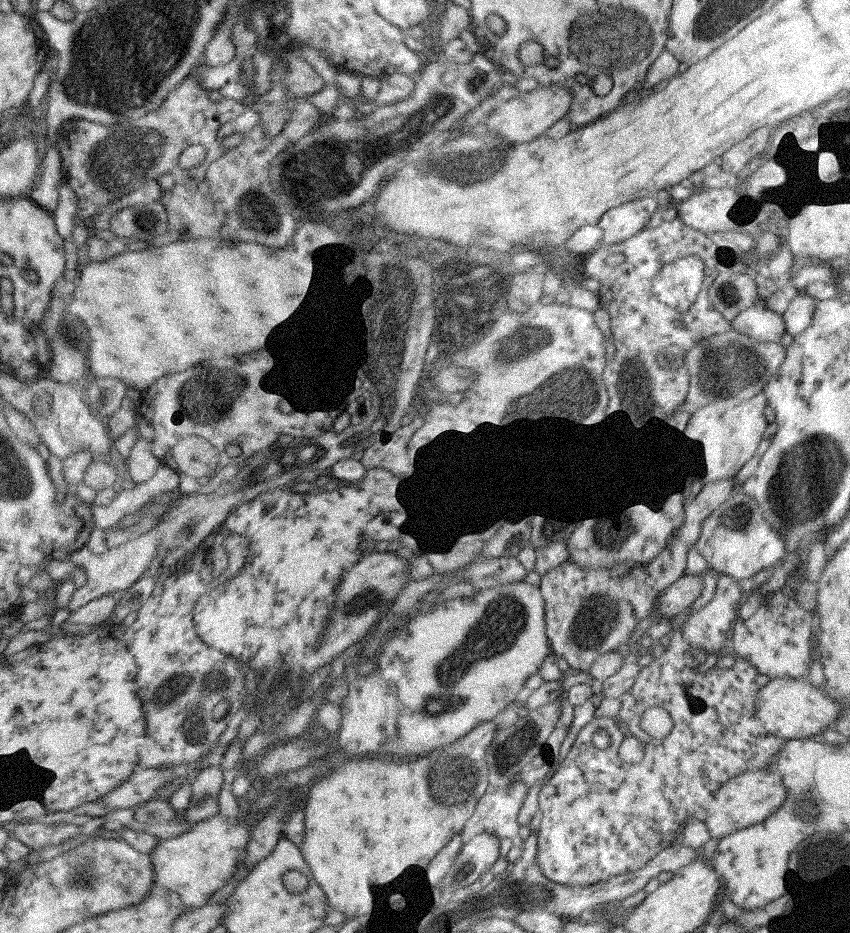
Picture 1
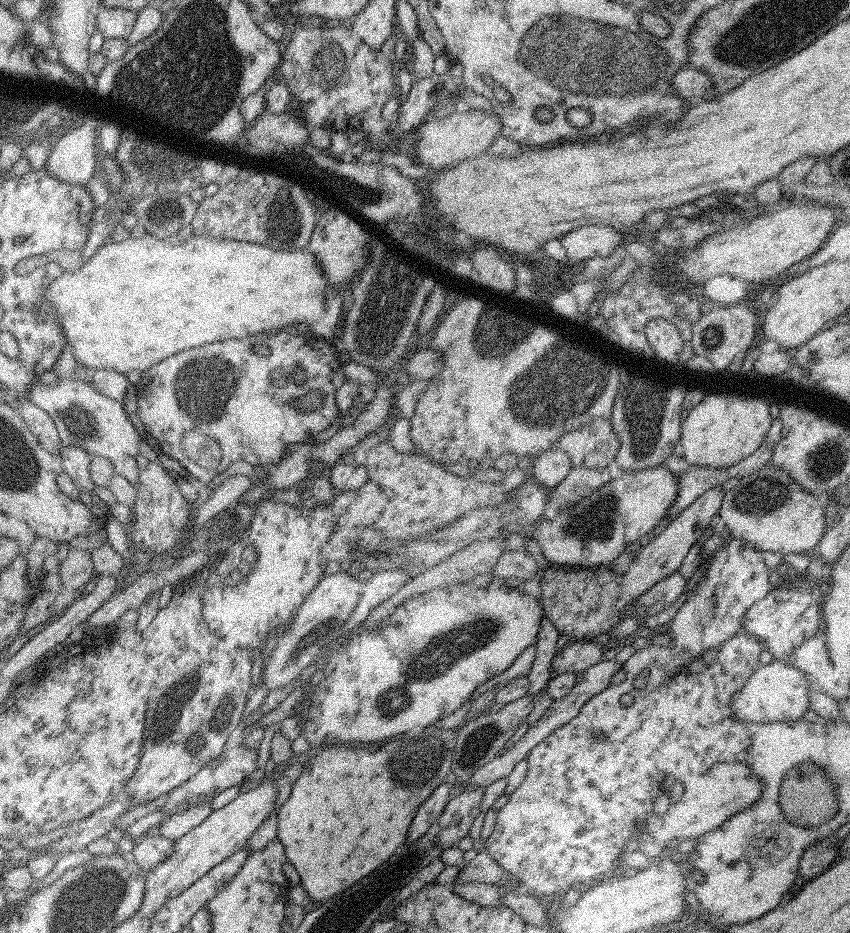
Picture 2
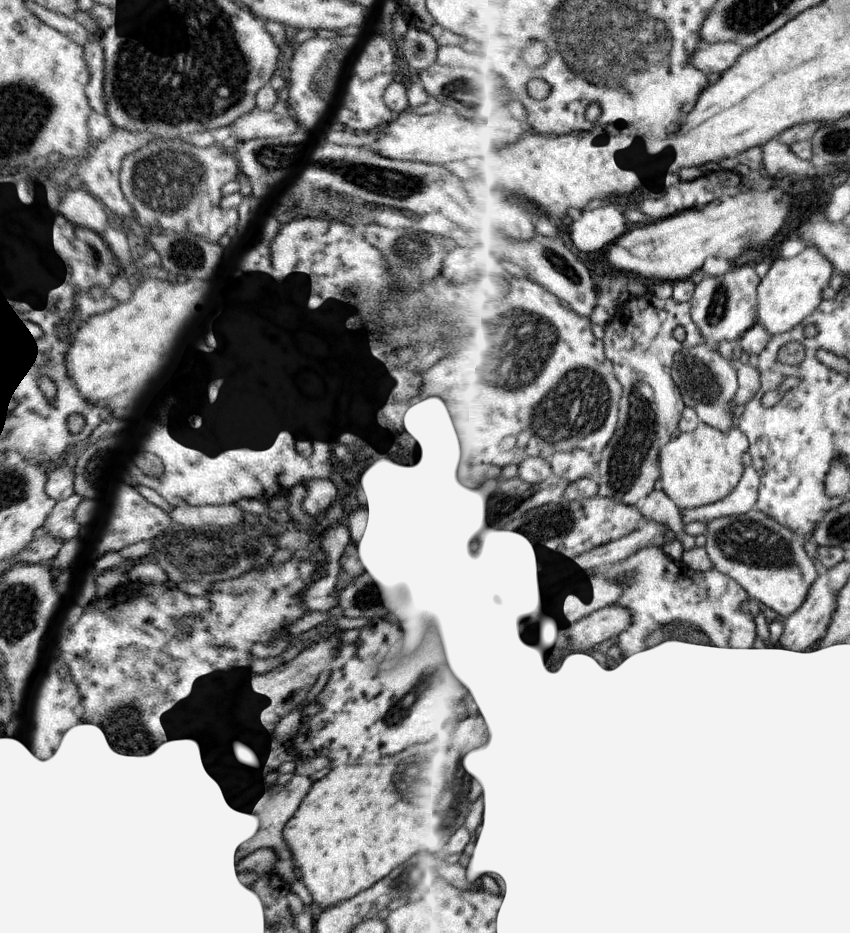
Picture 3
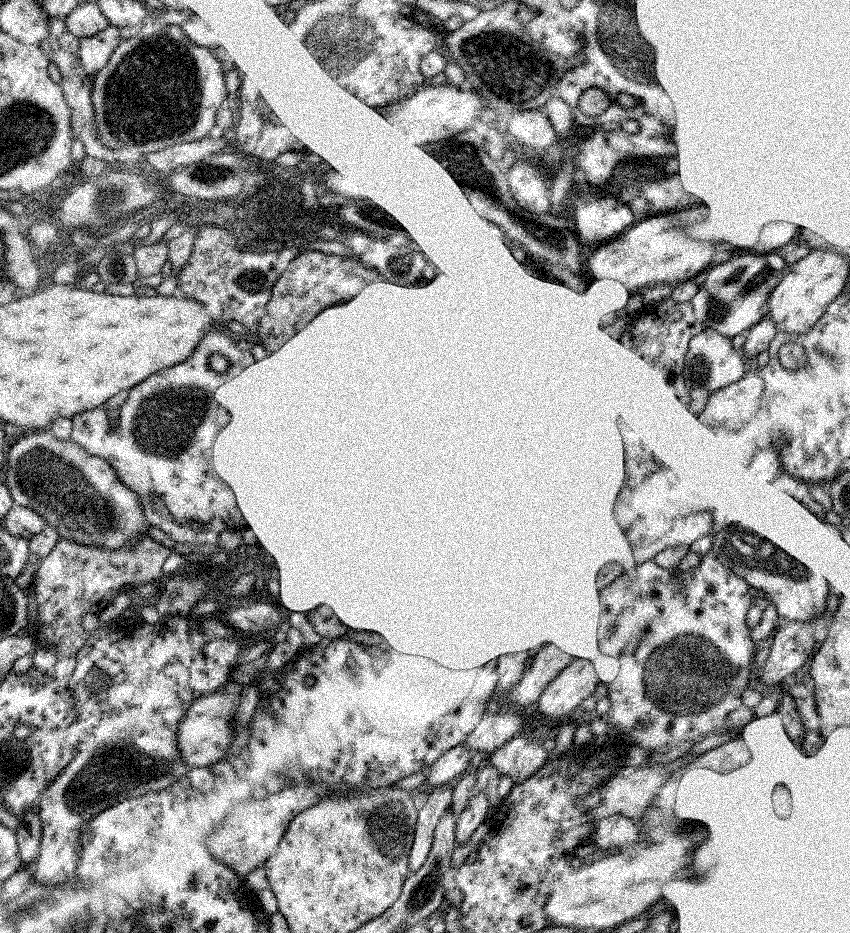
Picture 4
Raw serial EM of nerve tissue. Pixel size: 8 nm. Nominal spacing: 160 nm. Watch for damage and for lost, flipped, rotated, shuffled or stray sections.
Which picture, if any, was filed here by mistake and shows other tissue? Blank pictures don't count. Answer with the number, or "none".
none

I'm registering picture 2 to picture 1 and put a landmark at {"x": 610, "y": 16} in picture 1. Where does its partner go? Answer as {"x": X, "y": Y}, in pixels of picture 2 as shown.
{"x": 582, "y": 25}

